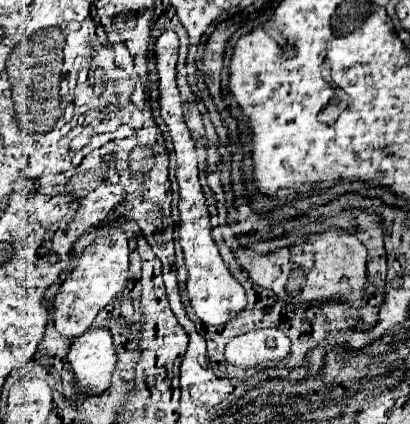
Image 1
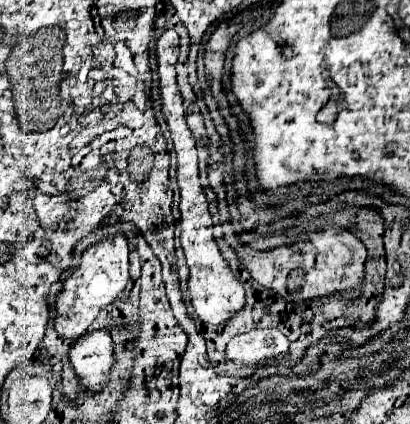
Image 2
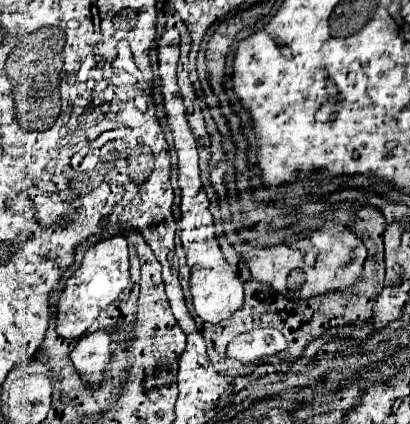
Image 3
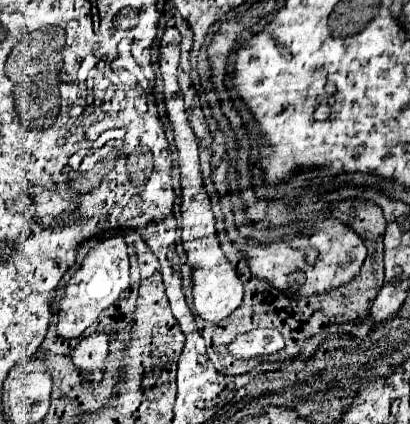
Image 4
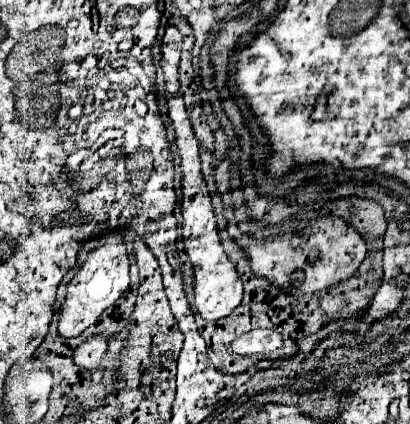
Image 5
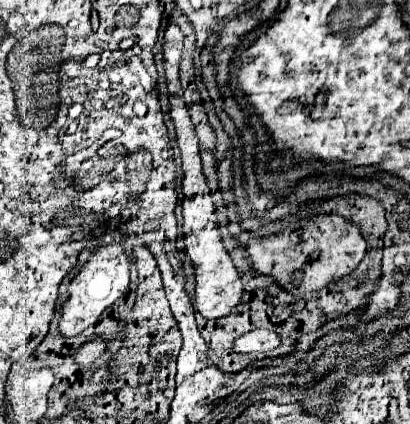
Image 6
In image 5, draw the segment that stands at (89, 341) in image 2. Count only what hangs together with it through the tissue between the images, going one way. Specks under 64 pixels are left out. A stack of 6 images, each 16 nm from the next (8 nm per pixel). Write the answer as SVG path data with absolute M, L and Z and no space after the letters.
M94 334L86 338L76 350L74 350L74 364L86 372L98 372L102 370L102 358L108 352L108 338L104 334Z

